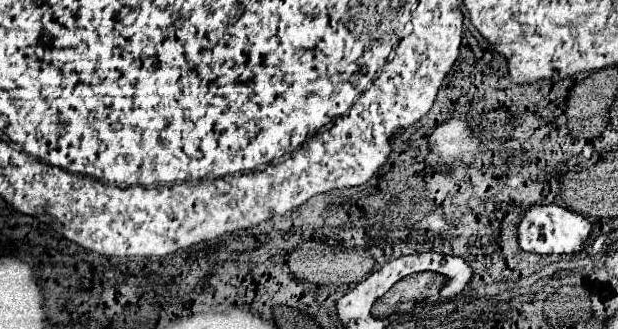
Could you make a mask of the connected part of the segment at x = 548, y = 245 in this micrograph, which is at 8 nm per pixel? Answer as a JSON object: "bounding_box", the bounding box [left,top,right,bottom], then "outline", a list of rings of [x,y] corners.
{"bounding_box":[519,205,593,255],"outline":[[[535,205],[529,207],[529,211],[521,217],[519,221],[519,245],[523,251],[529,253],[537,253],[537,255],[577,255],[585,249],[589,237],[593,233],[593,223],[583,217],[577,215],[565,207],[559,205]]]}

